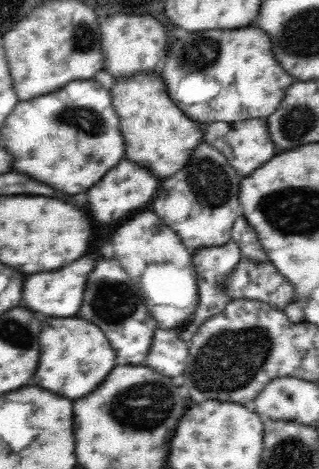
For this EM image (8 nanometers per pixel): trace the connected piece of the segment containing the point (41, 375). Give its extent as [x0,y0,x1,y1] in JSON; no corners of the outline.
[34,318,116,400]

